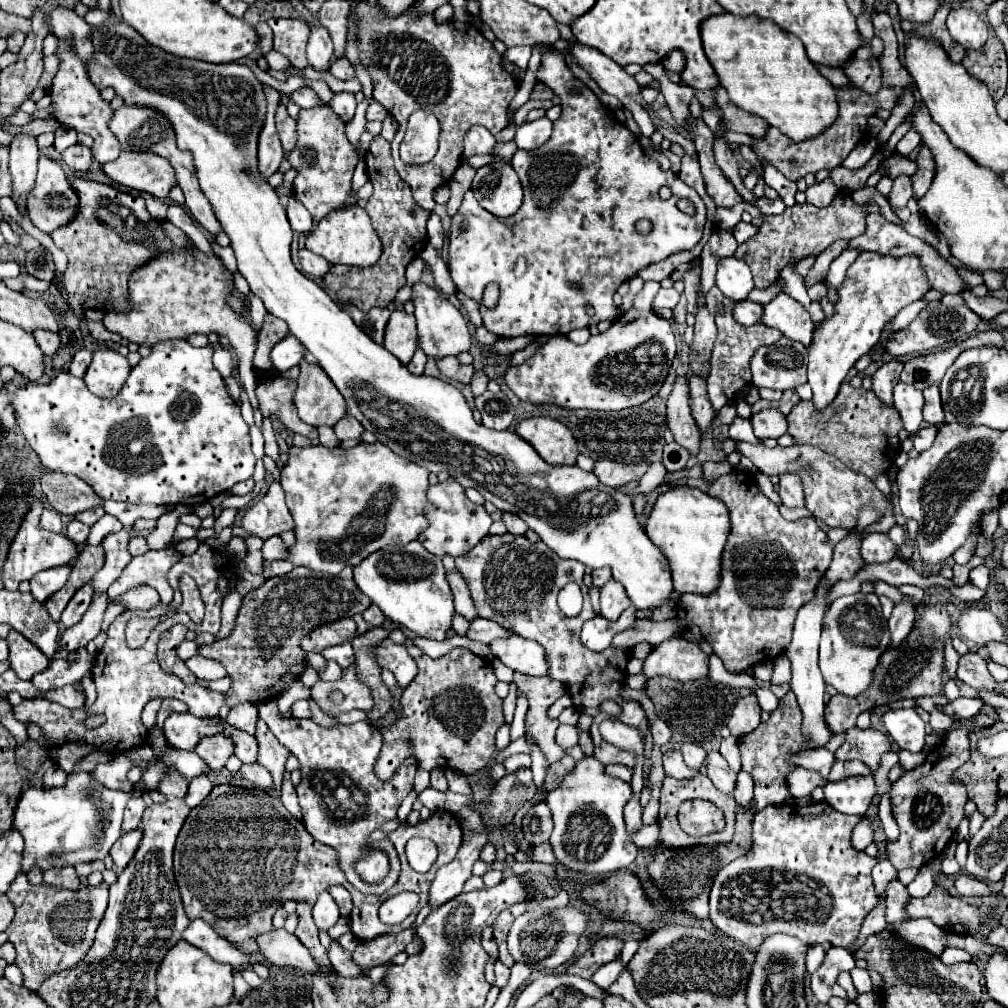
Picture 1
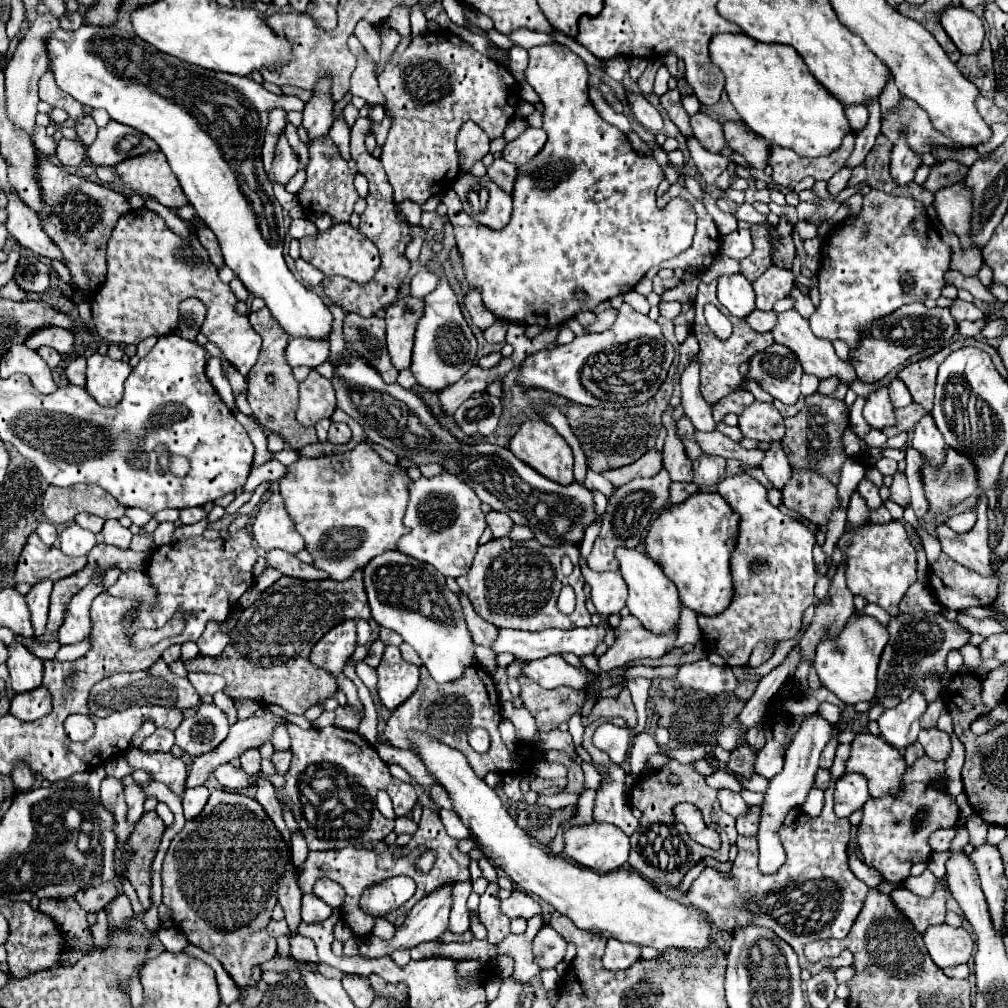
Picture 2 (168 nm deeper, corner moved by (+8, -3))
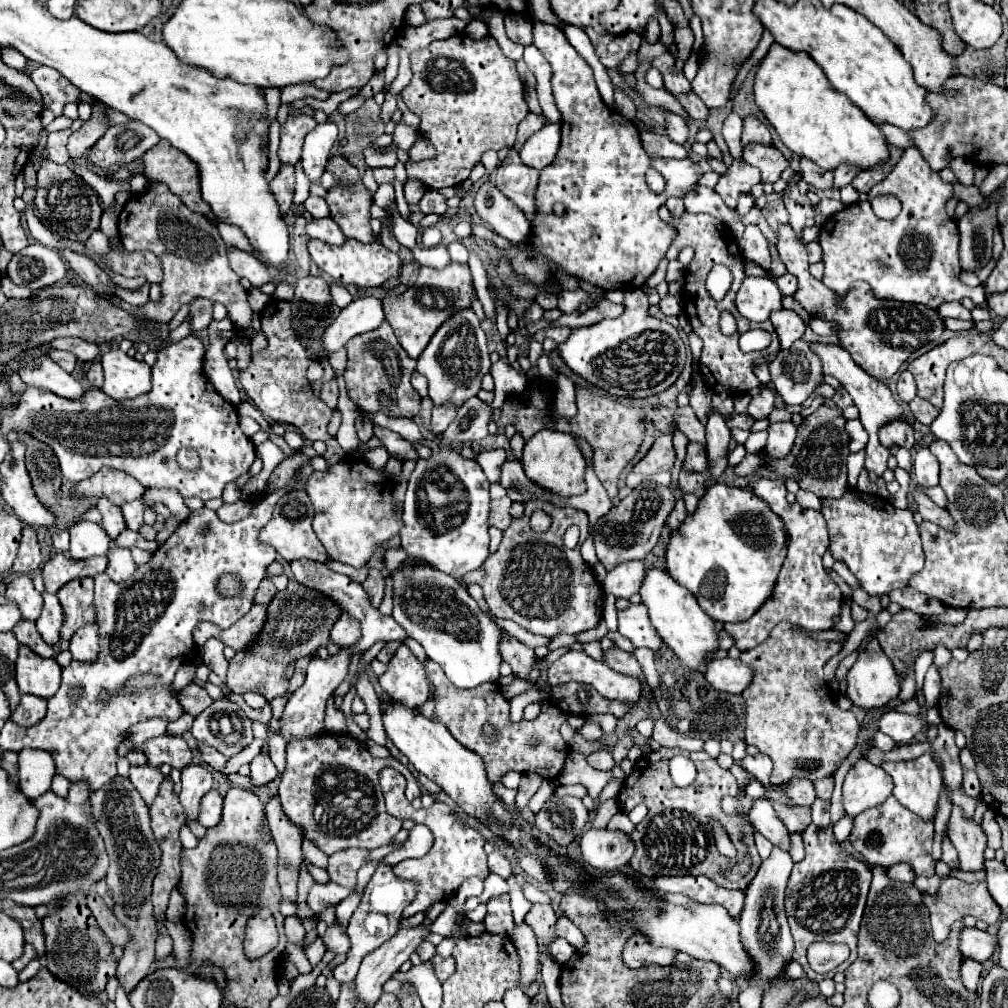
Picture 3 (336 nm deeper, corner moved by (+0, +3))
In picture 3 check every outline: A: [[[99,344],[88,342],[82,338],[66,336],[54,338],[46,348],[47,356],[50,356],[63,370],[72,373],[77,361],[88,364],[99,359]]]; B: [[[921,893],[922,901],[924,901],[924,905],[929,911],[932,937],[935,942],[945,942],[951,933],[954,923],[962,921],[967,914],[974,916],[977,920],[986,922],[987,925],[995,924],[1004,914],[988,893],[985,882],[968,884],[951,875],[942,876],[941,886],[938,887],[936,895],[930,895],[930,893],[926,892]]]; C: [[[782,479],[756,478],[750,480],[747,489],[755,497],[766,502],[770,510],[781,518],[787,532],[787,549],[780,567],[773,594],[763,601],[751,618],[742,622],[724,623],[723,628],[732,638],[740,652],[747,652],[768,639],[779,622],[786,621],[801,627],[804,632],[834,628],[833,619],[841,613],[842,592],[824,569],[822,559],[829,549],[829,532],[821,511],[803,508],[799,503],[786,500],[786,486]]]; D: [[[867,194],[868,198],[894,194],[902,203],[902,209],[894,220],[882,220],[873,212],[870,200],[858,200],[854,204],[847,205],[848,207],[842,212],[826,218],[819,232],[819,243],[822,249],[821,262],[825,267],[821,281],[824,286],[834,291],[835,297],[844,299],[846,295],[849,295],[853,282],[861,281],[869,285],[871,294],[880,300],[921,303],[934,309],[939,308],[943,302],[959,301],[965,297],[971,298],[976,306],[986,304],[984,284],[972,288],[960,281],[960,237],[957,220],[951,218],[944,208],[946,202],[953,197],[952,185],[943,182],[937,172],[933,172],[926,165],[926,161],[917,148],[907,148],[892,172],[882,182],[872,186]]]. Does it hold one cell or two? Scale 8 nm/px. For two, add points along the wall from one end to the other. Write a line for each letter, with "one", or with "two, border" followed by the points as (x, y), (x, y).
A: two, border (48, 347), (67, 350), (77, 360)
B: one
C: one
D: one

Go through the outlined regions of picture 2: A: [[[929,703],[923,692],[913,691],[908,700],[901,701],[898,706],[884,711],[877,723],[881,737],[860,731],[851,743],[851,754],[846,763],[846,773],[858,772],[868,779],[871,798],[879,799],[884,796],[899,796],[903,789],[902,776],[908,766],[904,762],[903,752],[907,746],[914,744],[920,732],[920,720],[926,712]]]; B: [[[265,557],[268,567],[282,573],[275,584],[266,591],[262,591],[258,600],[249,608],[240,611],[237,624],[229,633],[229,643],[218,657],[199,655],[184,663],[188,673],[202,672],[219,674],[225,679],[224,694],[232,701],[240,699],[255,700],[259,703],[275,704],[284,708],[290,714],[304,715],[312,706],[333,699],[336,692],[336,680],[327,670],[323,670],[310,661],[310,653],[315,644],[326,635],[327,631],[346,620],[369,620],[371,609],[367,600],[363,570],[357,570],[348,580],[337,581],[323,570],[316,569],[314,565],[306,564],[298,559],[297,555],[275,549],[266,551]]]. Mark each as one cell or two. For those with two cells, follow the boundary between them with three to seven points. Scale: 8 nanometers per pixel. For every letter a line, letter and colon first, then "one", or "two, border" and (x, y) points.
A: two, border (880, 737), (891, 744), (902, 752)
B: two, border (283, 575), (307, 580), (330, 579)

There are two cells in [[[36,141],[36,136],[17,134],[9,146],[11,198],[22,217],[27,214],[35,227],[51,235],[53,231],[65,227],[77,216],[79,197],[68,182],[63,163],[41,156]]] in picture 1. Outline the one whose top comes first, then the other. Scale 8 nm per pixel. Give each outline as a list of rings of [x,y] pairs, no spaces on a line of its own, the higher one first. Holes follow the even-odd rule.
[[[17,134],[9,146],[11,198],[22,217],[27,214],[27,198],[30,190],[34,189],[41,156],[36,141],[36,136]]]
[[[40,156],[37,165],[37,176],[34,189],[30,190],[27,198],[27,215],[35,227],[51,235],[53,231],[68,225],[79,210],[78,193],[74,191],[64,173],[63,163],[51,160],[49,157]]]

